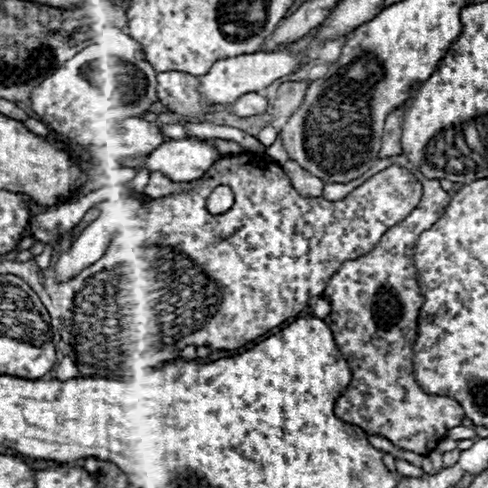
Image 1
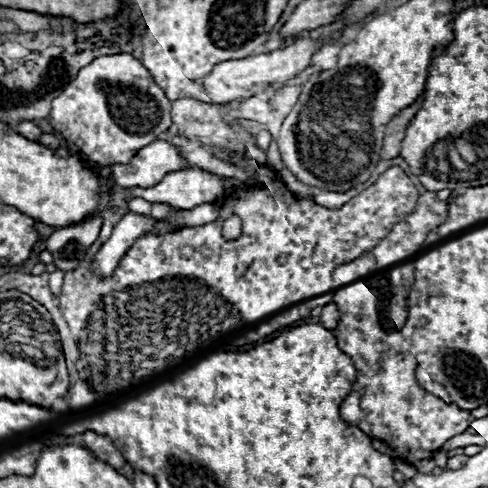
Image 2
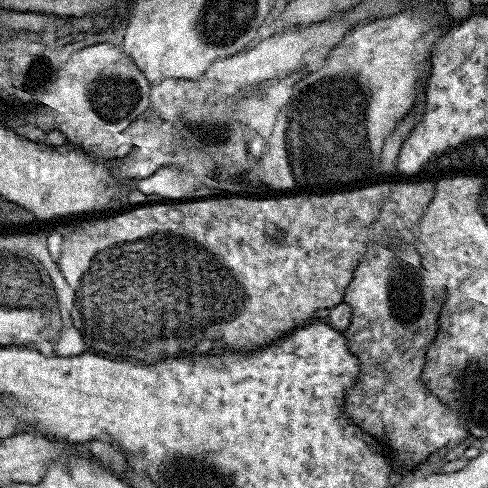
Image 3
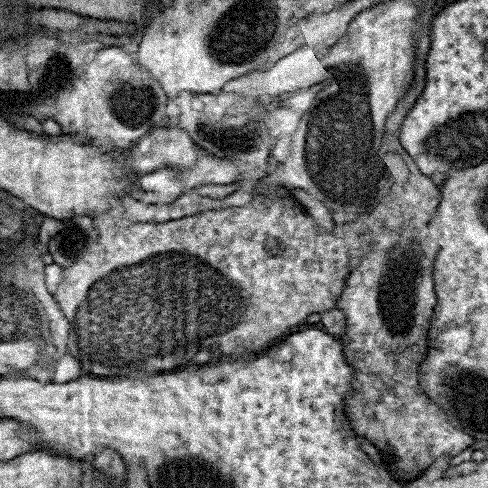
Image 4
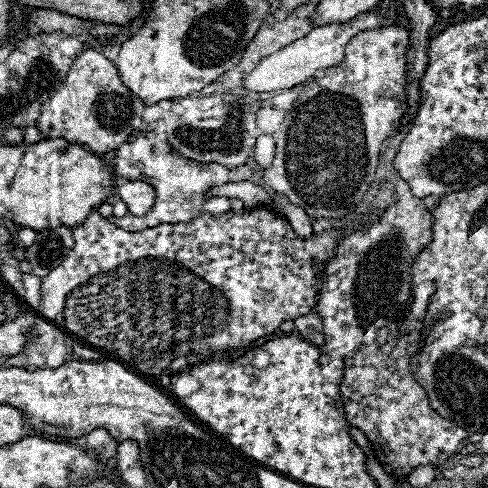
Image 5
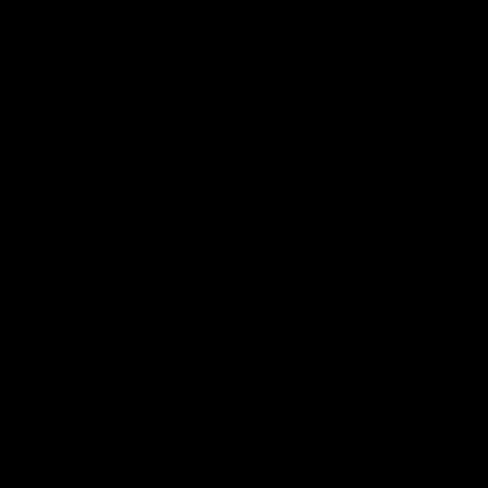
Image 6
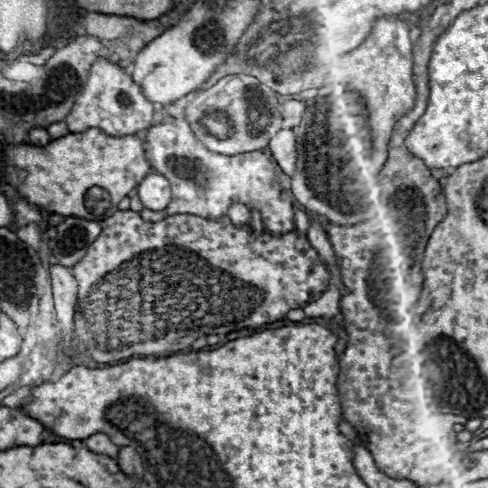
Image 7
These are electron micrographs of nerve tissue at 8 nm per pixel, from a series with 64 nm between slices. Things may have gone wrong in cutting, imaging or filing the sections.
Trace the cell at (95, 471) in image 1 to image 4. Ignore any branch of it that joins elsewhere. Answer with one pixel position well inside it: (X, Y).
(112, 466)

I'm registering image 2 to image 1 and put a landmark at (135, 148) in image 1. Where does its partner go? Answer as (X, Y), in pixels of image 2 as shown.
(149, 174)

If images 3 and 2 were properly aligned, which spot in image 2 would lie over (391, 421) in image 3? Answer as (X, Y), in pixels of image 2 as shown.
(391, 419)

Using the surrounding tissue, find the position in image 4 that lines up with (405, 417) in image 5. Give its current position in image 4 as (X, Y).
(411, 424)

